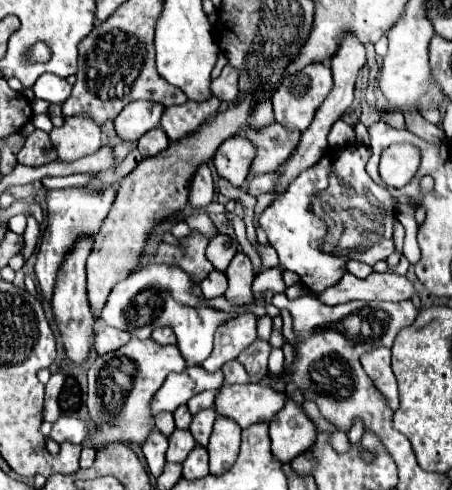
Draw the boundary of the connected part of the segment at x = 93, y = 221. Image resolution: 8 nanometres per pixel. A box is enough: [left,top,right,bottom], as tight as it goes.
[35,187,117,301]

